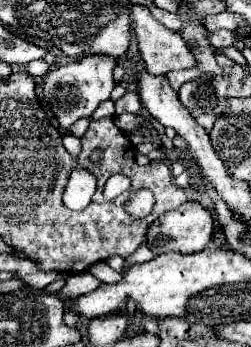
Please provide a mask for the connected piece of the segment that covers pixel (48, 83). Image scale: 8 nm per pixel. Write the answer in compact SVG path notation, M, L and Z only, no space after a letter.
M90 55L90 57L84 57L68 65L60 65L44 75L40 101L46 109L52 111L62 131L70 129L78 119L90 117L98 109L100 103L110 99L110 93L114 89L114 79L112 79L114 65L116 65L116 59L108 59L102 55L100 57Z

